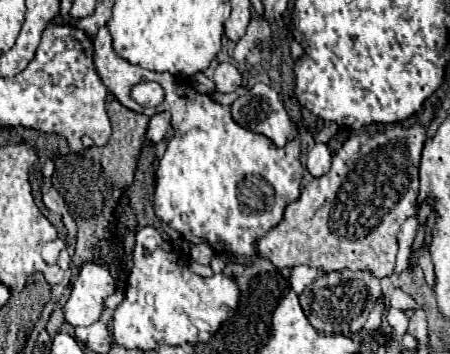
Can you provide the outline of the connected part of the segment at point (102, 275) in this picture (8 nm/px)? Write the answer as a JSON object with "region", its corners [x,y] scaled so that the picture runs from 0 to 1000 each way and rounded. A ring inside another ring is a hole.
{"region":[[[184,746],[162,825],[144,859],[144,904],[158,921],[202,921],[224,898],[233,842],[256,825],[256,785],[220,746]]]}

